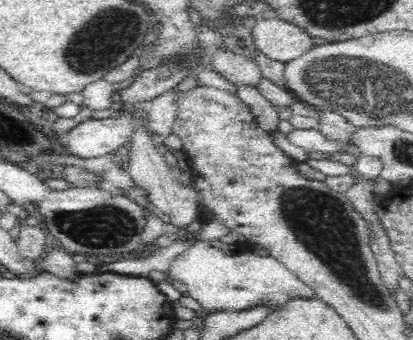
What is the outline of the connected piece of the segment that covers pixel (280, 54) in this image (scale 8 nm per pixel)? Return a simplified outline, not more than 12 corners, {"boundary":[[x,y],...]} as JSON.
{"boundary":[[279,17],[257,20],[256,49],[285,64],[315,47]]}

